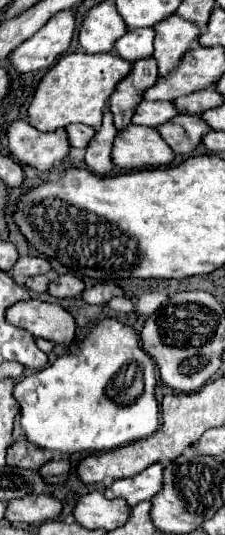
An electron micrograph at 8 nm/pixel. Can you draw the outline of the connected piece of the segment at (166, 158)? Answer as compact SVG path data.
M130 124L114 138L112 162L122 170L158 168L168 166L172 160L174 152L154 128Z

